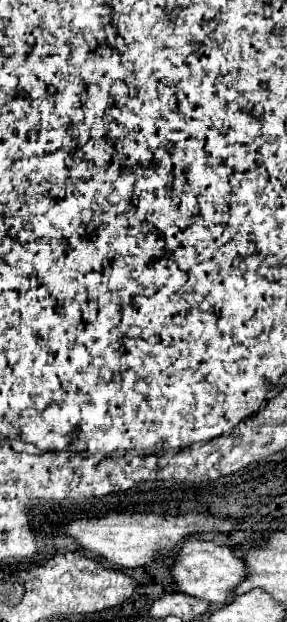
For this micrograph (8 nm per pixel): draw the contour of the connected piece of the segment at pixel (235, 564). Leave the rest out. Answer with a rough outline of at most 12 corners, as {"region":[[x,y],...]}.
{"region":[[190,538],[172,574],[178,592],[230,602],[248,572],[228,546]]}

